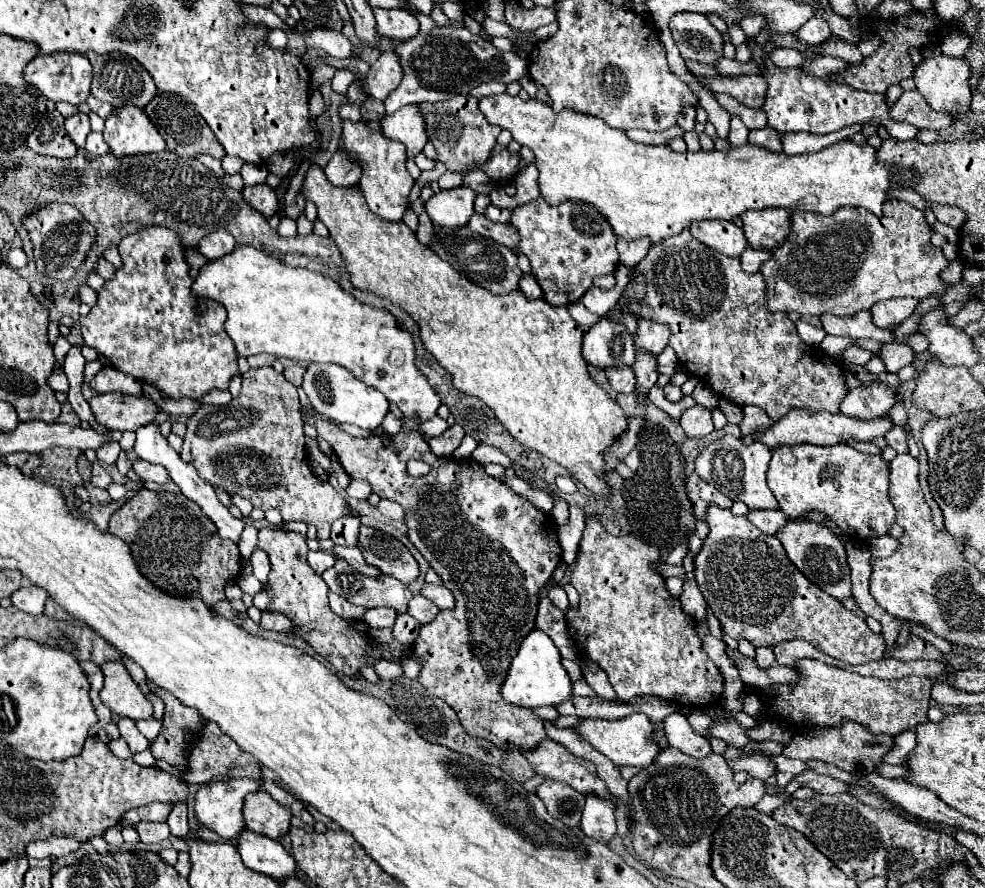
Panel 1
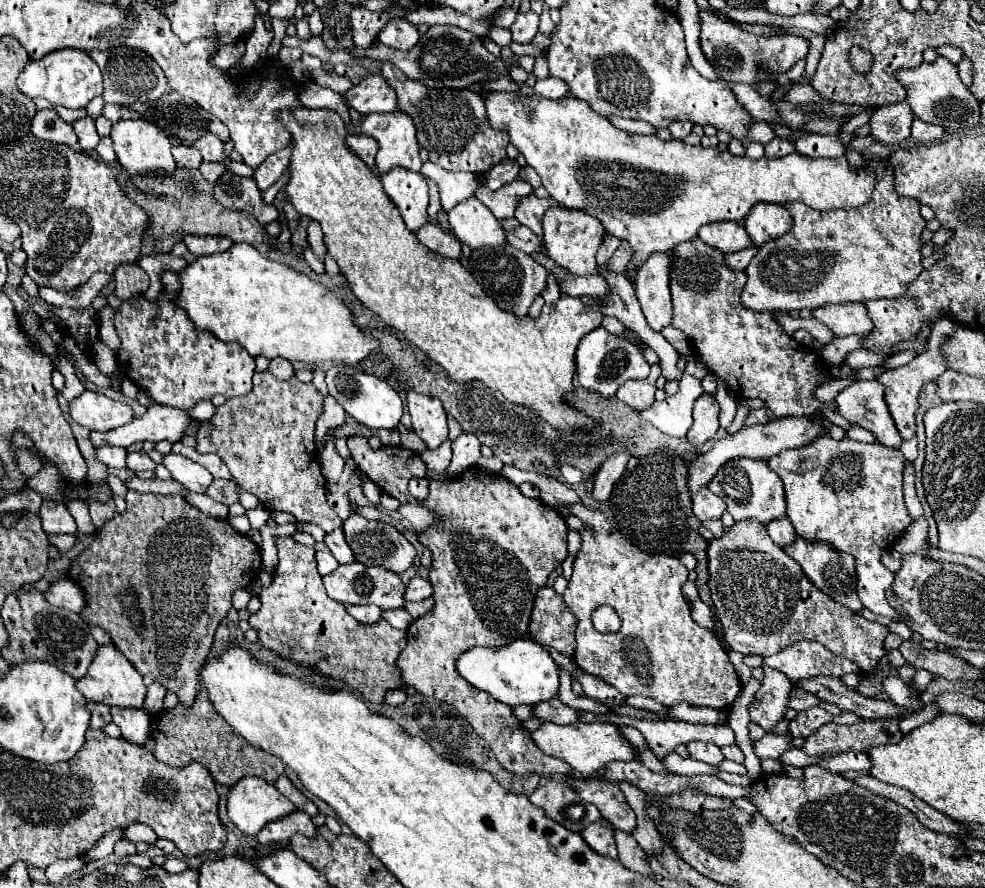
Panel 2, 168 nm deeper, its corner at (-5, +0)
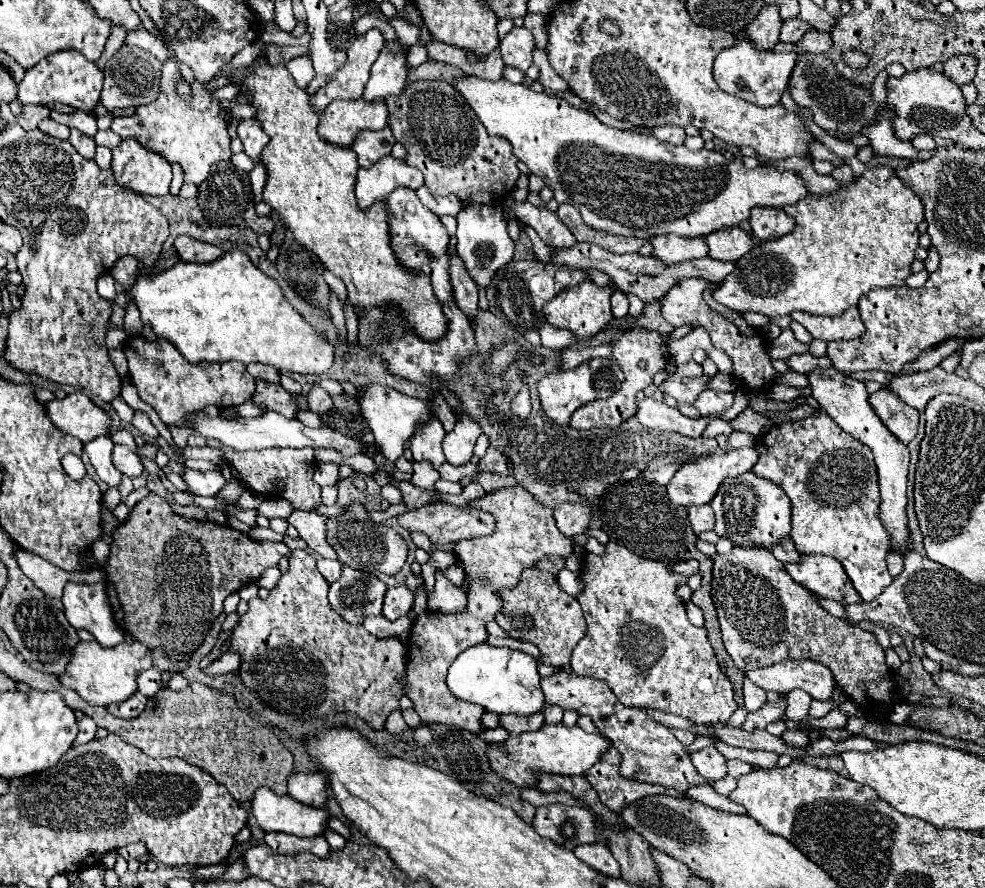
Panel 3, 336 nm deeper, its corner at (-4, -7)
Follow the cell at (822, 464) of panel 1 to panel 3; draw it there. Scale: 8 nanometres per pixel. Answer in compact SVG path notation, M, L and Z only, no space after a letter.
M819 410L819 412L817 412L815 416L811 416L811 418L803 418L803 420L797 420L797 422L783 422L783 426L771 428L763 438L757 440L757 446L759 446L761 456L759 456L757 464L753 466L753 472L759 474L761 478L767 478L767 480L779 484L779 486L783 488L783 492L789 496L789 500L791 500L791 538L793 538L793 542L795 542L799 554L825 554L825 556L837 558L837 560L843 564L843 568L845 568L847 576L851 578L851 582L853 582L855 590L859 592L859 596L861 596L865 602L871 602L873 598L877 598L877 596L893 582L893 578L889 576L889 572L887 572L887 562L885 562L887 554L891 552L891 534L887 534L887 530L885 530L885 526L883 526L883 522L881 522L881 518L879 518L881 496L879 496L877 468L875 468L871 450L869 450L867 446L863 446L859 440L851 438L851 434L843 432L823 410Z

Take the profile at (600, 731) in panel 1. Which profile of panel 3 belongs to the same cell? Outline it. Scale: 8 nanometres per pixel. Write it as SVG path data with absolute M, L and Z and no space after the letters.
M547 724L537 732L509 736L503 744L503 750L499 750L497 746L489 746L487 756L491 768L497 774L515 782L521 788L531 788L535 784L535 772L551 772L565 776L585 774L591 766L595 766L595 762L599 762L603 752L609 750L611 746L613 744L607 742L607 738L603 738L601 734L589 734L579 726L567 728L565 724L557 724L557 726Z

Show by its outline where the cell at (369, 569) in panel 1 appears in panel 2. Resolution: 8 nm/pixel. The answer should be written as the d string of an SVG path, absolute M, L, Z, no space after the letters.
M342 527L326 533L326 535L324 535L324 543L326 543L326 547L332 551L332 555L338 559L338 563L352 563L352 561L354 561L352 549L348 547L348 543L346 543L346 539L344 539Z

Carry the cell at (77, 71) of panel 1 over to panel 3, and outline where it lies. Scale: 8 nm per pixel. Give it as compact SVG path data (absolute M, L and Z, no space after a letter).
M55 52L43 58L37 66L25 72L25 78L19 84L19 102L21 104L67 104L73 110L93 112L99 104L99 94L103 86L103 72L95 62L89 62L79 52Z

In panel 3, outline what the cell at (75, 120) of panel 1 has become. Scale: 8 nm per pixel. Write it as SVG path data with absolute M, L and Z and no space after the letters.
M71 130L71 136L69 136L69 142L73 144L73 148L83 156L83 158L93 158L95 156L95 140L79 130Z

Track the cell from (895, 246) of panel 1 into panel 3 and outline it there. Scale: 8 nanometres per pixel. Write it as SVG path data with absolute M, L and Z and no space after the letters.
M871 166L855 184L823 196L809 194L795 206L785 206L783 210L793 216L795 228L777 240L753 246L741 260L737 260L735 270L723 280L721 288L713 292L717 302L739 314L759 312L771 318L787 316L797 310L839 316L855 306L867 292L875 288L903 286L913 274L911 262L915 260L915 248L919 246L917 226L923 220L923 204L907 186L903 186L895 176L895 170L889 166Z

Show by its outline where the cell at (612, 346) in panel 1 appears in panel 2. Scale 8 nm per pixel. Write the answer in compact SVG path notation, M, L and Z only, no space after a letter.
M598 327L596 331L588 333L576 351L576 373L578 381L584 389L594 391L602 397L614 397L618 387L628 379L646 379L650 375L650 365L644 361L636 347L620 337L610 335L606 329Z

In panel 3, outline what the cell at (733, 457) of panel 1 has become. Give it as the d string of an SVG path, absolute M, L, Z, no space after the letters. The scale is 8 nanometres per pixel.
M755 472L727 478L711 500L711 508L715 510L715 532L719 536L727 536L739 546L757 544L769 548L791 532L791 502L787 494L773 482L759 478Z

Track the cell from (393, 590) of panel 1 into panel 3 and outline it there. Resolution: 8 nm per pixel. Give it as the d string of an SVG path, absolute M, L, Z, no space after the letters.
M343 566L339 580L329 586L329 604L349 624L361 624L365 616L379 616L387 584L373 574Z

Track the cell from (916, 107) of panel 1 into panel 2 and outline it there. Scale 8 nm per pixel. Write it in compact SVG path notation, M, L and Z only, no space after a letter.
M804 135L794 145L796 153L806 157L842 157L846 151L838 135Z

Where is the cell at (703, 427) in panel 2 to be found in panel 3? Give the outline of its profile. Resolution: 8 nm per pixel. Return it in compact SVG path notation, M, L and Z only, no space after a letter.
M703 390L699 398L693 404L701 418L709 418L715 414L723 414L733 406L733 392L713 392L713 390Z

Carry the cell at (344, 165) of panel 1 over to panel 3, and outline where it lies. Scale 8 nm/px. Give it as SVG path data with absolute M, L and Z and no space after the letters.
M387 126L379 132L361 130L355 136L355 142L351 144L351 150L357 152L361 168L367 168L367 166L373 166L377 160L381 160L383 156L391 154L393 144L395 144L395 138L391 134L391 128Z

